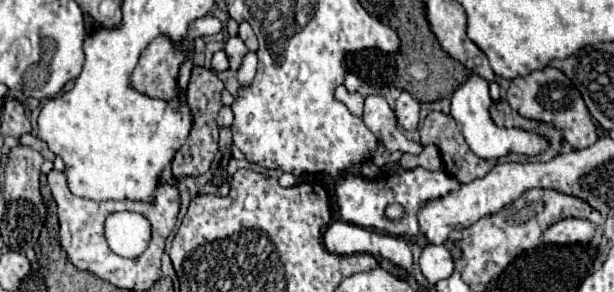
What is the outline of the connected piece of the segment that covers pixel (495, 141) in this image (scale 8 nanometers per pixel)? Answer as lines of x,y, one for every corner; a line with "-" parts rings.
471,75
467,79
467,83
463,83
451,97
451,117
455,119
459,131
463,133
463,137
467,141
467,145
471,147
471,151
477,157
499,159
511,151
513,153
525,153
525,155
537,155
537,153
545,151
545,139
541,139
541,135
521,131
519,128
497,127
489,115
489,107
491,107
489,87
487,87
485,79
481,79
479,75

